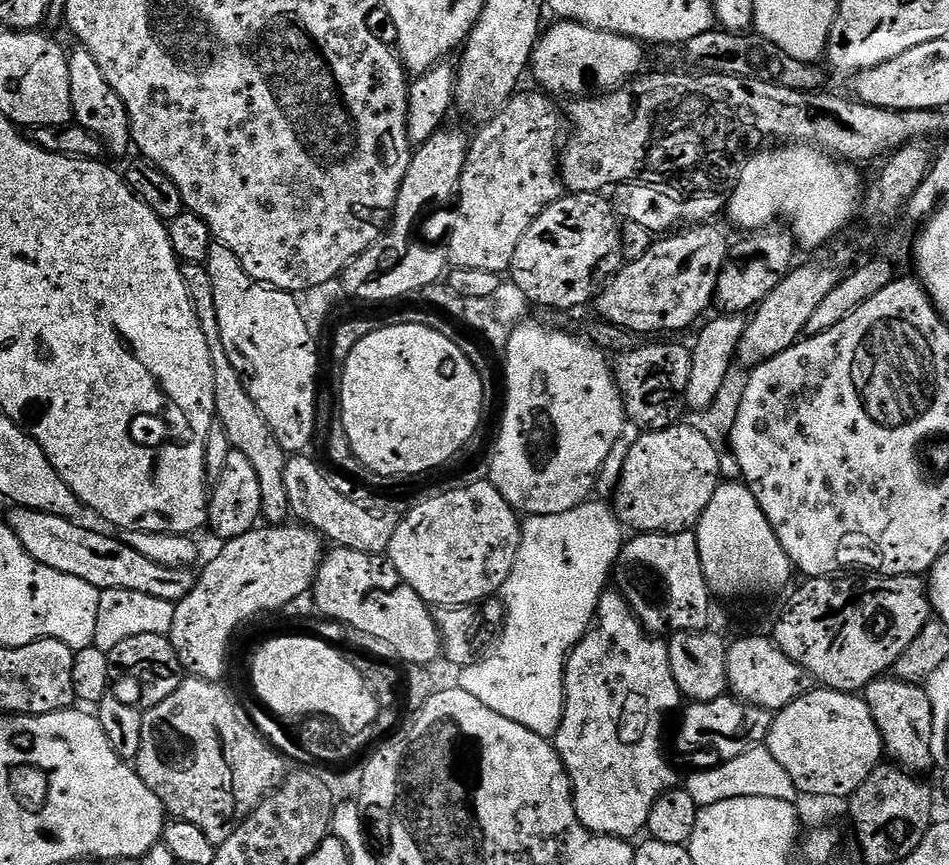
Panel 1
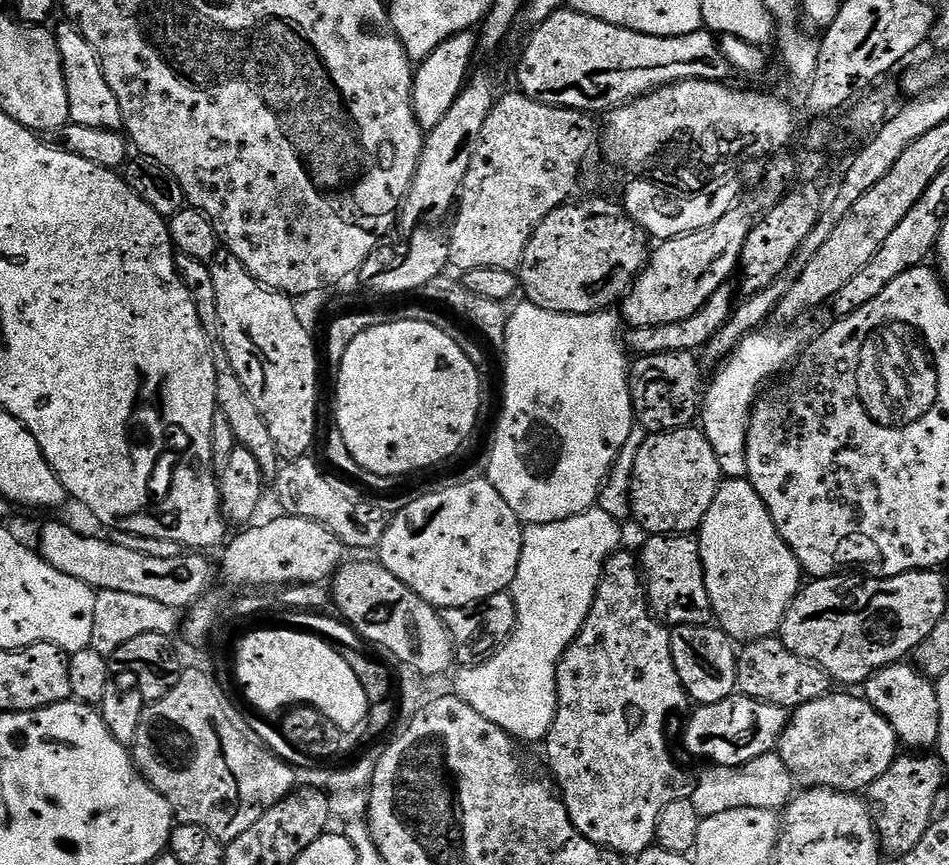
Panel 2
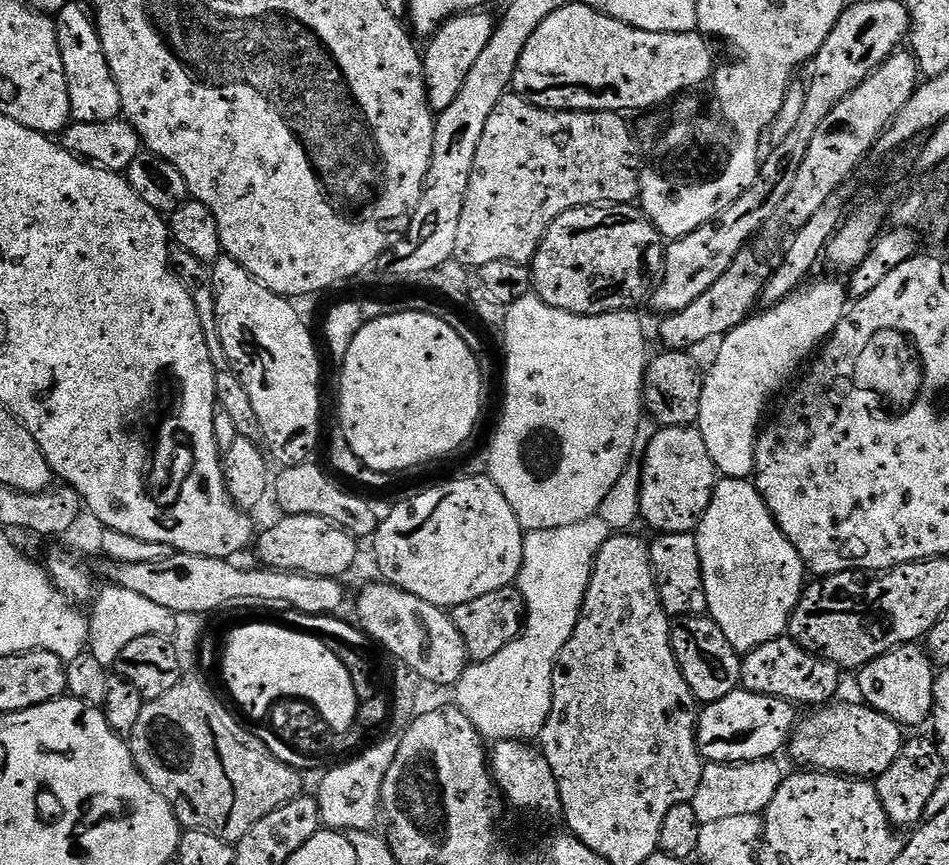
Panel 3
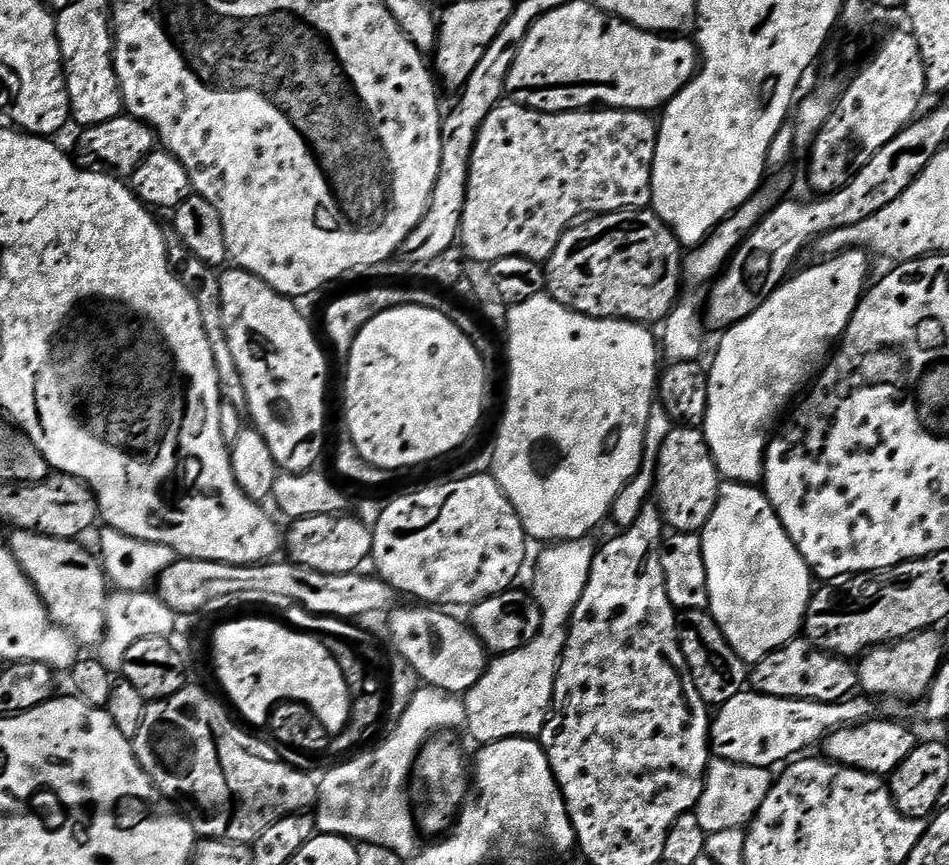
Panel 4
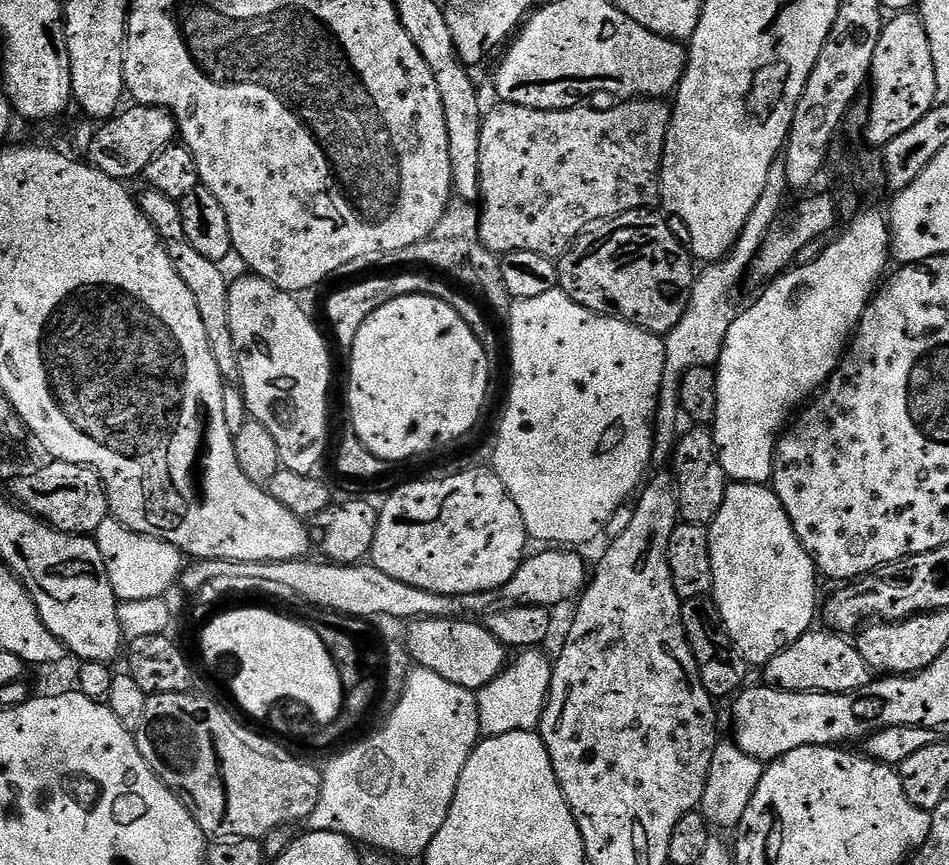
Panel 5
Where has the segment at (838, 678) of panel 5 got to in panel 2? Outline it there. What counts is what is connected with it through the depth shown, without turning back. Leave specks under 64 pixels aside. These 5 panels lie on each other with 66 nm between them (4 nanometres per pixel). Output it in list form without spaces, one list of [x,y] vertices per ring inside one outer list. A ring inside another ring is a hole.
[[[767,636],[745,643],[739,649],[736,658],[736,687],[741,696],[749,696],[785,710],[795,710],[806,702],[814,702],[829,695],[830,681],[826,670],[786,650],[786,646],[776,636]]]

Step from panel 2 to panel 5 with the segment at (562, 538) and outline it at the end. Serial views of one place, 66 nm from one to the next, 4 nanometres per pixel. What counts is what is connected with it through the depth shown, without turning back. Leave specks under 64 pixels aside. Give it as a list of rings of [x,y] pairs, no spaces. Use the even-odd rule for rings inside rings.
[[[524,650],[517,656],[520,657],[513,664],[511,661],[500,675],[479,689],[476,711],[480,715],[481,733],[497,736],[507,732],[531,732],[540,723],[544,703],[548,701],[553,661],[547,660],[540,650]]]

